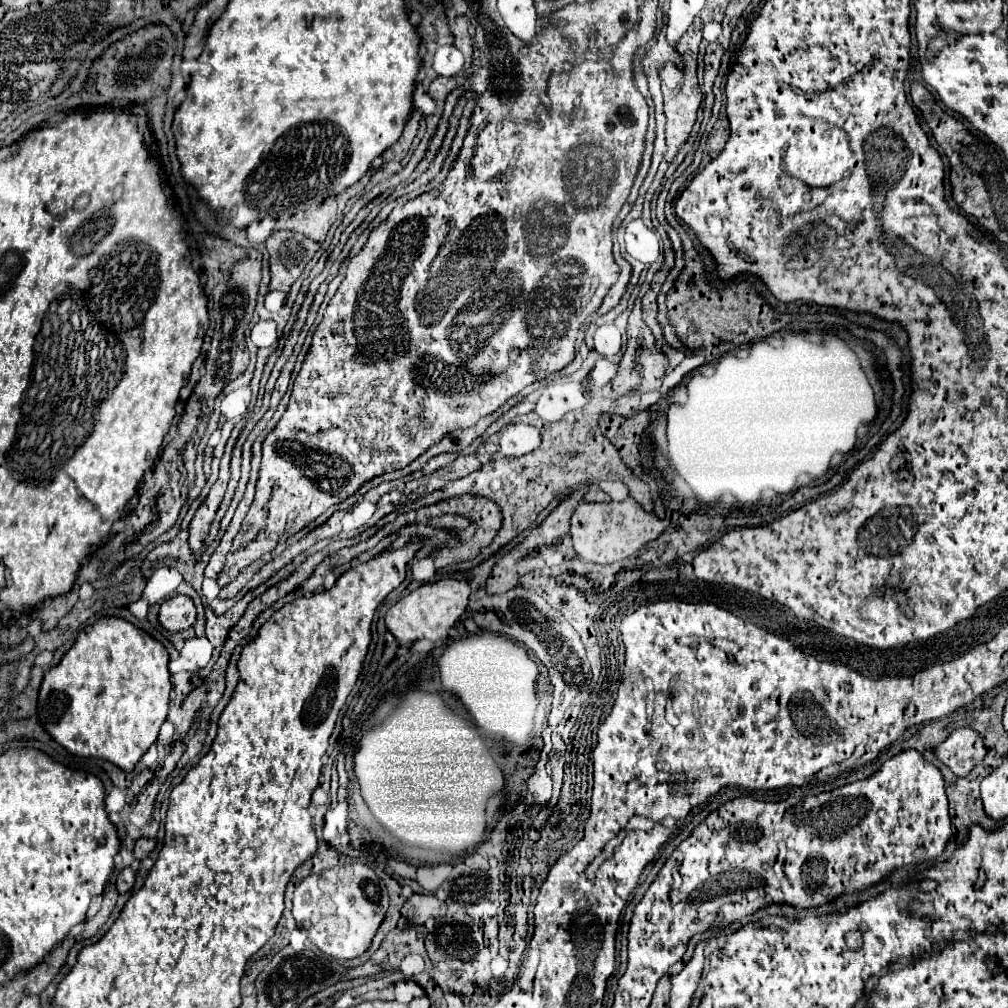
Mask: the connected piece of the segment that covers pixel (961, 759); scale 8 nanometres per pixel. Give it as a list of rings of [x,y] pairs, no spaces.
[[[962,727],[956,729],[944,743],[940,743],[934,753],[954,775],[966,777],[972,767],[984,759],[986,747],[974,729]]]

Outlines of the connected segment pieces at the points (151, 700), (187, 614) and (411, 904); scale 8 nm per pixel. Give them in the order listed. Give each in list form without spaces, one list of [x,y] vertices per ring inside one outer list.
[[[104,617],[80,631],[72,649],[44,675],[38,721],[68,753],[104,759],[132,771],[166,721],[170,691],[164,645],[124,619]]]
[[[176,595],[176,597],[166,599],[160,605],[158,619],[160,619],[160,625],[170,633],[192,627],[196,621],[196,609],[194,609],[192,599],[186,595]]]
[[[414,893],[406,903],[402,905],[402,915],[408,919],[408,923],[422,925],[430,917],[440,917],[446,913],[446,903],[436,899],[434,895]]]

